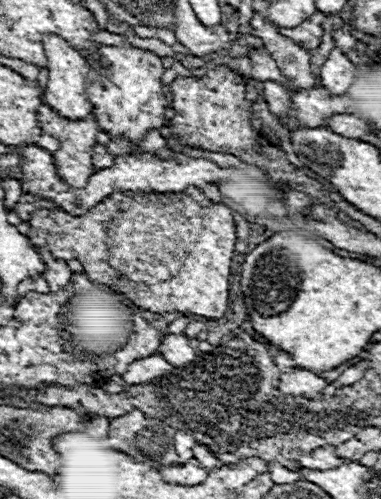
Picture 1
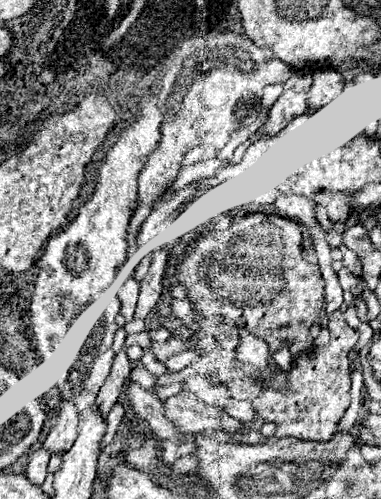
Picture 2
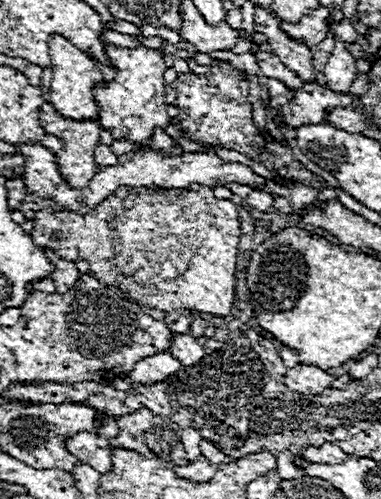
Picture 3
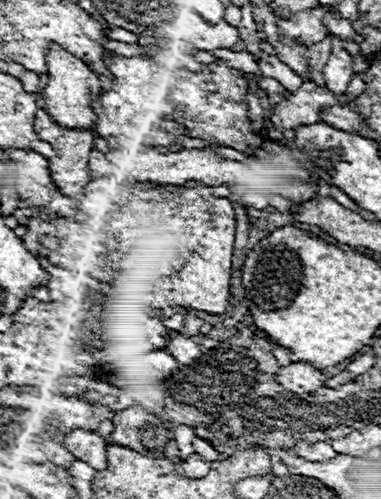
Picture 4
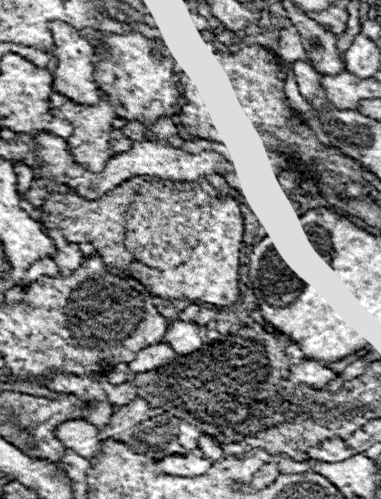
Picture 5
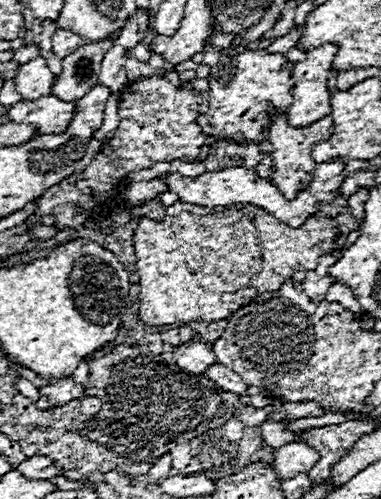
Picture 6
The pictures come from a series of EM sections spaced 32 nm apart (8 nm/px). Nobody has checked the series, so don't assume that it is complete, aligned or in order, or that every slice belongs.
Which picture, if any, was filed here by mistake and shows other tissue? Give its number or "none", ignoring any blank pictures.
2

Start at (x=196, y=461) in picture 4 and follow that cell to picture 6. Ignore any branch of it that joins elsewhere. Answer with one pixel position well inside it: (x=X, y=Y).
(x=197, y=486)

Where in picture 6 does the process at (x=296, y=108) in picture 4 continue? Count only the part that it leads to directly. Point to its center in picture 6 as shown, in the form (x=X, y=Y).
(x=48, y=116)

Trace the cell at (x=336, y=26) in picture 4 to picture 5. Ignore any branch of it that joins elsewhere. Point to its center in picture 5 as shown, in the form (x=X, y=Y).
(x=372, y=29)

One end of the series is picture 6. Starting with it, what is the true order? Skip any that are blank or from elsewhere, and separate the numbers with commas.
6, 5, 1, 3, 4

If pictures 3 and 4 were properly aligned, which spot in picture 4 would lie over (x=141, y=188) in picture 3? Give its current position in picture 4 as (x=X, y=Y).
(x=136, y=184)

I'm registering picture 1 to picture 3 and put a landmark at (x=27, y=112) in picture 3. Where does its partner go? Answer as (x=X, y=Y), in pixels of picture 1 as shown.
(x=23, y=113)

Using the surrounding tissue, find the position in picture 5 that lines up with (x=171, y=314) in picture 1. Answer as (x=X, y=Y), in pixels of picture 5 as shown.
(x=181, y=302)

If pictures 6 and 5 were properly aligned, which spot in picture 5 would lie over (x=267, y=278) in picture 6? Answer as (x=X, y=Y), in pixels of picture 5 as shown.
(x=118, y=251)

